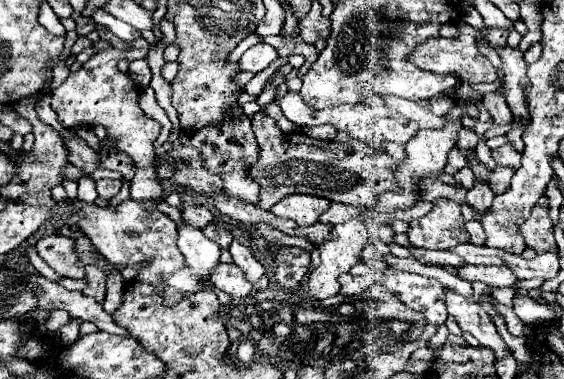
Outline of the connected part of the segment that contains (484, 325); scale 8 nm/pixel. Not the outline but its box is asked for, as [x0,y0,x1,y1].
[446,290,512,360]

